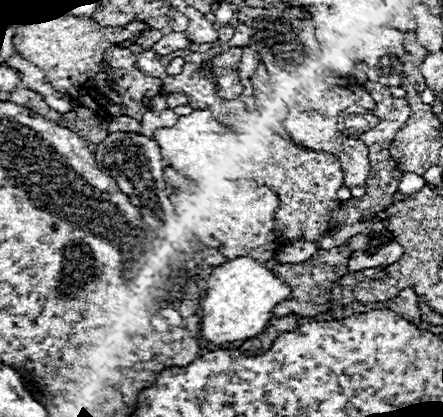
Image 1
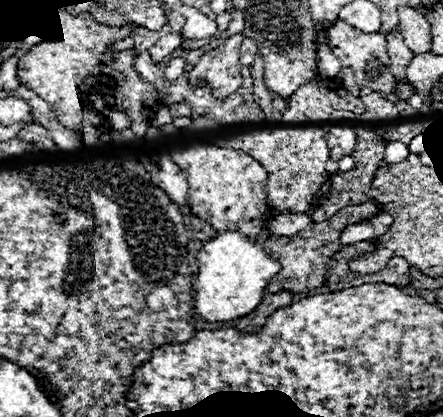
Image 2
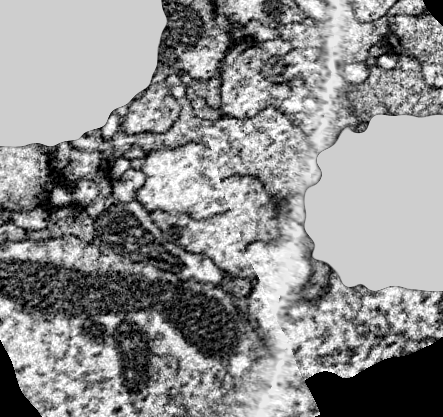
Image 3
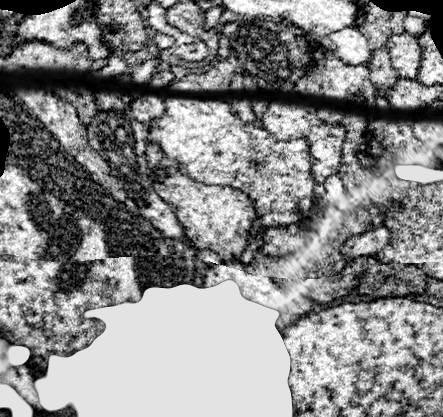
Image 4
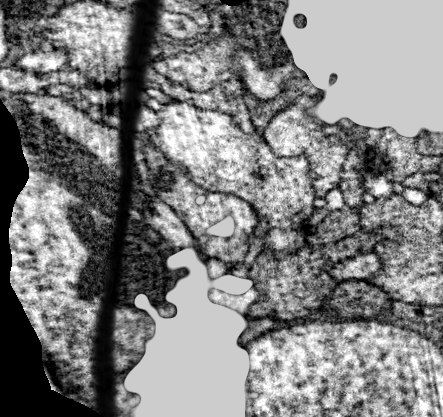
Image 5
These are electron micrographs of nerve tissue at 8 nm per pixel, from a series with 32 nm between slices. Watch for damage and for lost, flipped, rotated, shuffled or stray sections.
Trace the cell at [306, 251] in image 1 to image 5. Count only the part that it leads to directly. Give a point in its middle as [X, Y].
[278, 239]

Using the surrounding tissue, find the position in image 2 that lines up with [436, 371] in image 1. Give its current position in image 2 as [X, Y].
[432, 341]

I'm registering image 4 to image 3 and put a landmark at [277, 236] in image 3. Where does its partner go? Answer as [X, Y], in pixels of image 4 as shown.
[236, 261]

